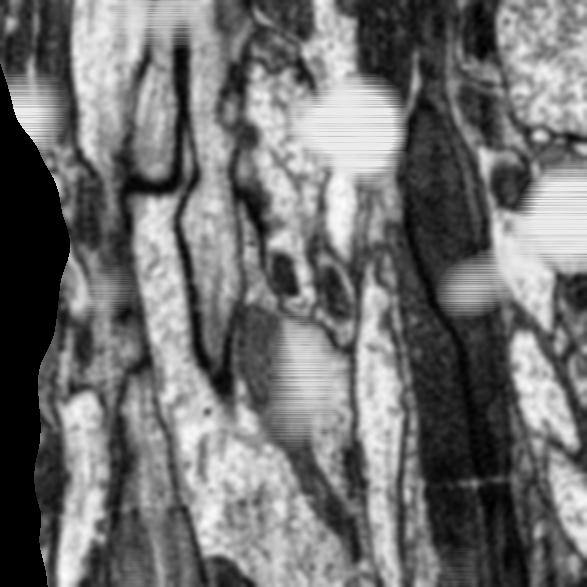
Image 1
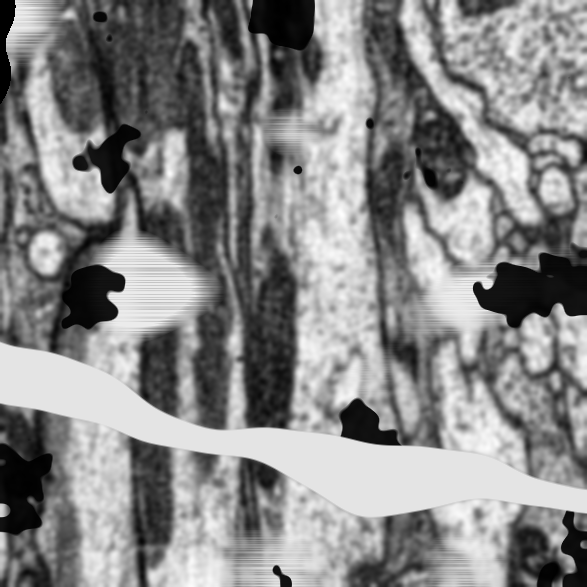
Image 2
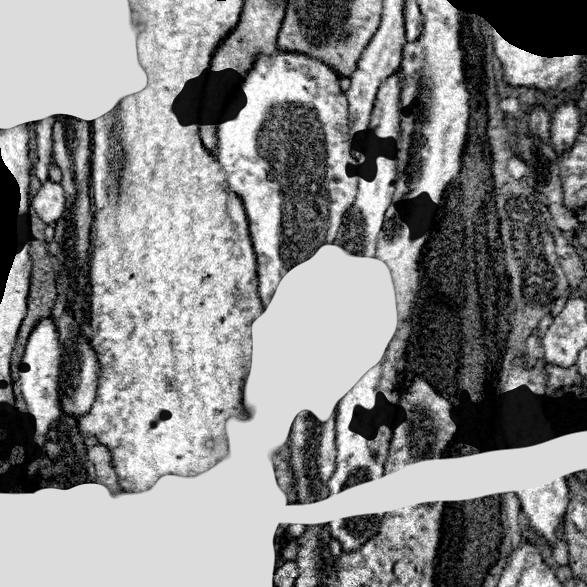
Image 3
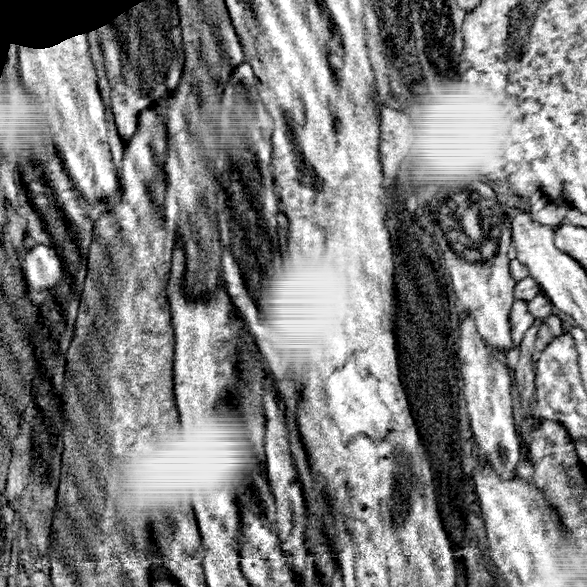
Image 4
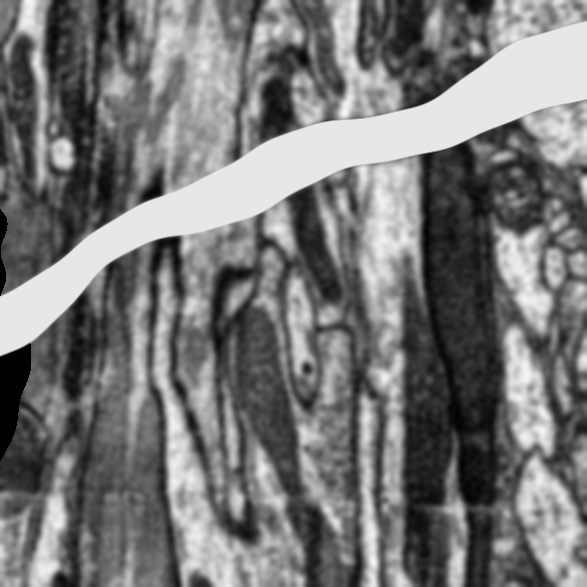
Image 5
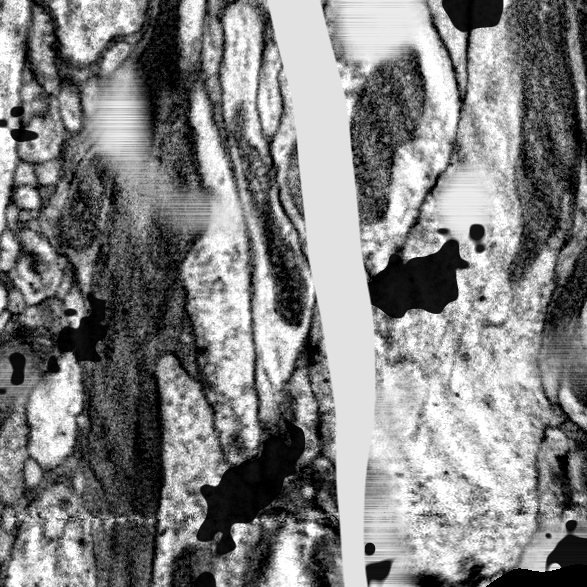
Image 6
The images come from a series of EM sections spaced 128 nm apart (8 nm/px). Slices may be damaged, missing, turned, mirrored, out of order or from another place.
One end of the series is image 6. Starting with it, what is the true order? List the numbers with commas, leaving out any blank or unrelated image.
6, 3, 1, 5, 4, 2

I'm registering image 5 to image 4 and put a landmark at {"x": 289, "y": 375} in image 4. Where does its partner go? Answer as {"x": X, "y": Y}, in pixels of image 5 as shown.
{"x": 320, "y": 315}

